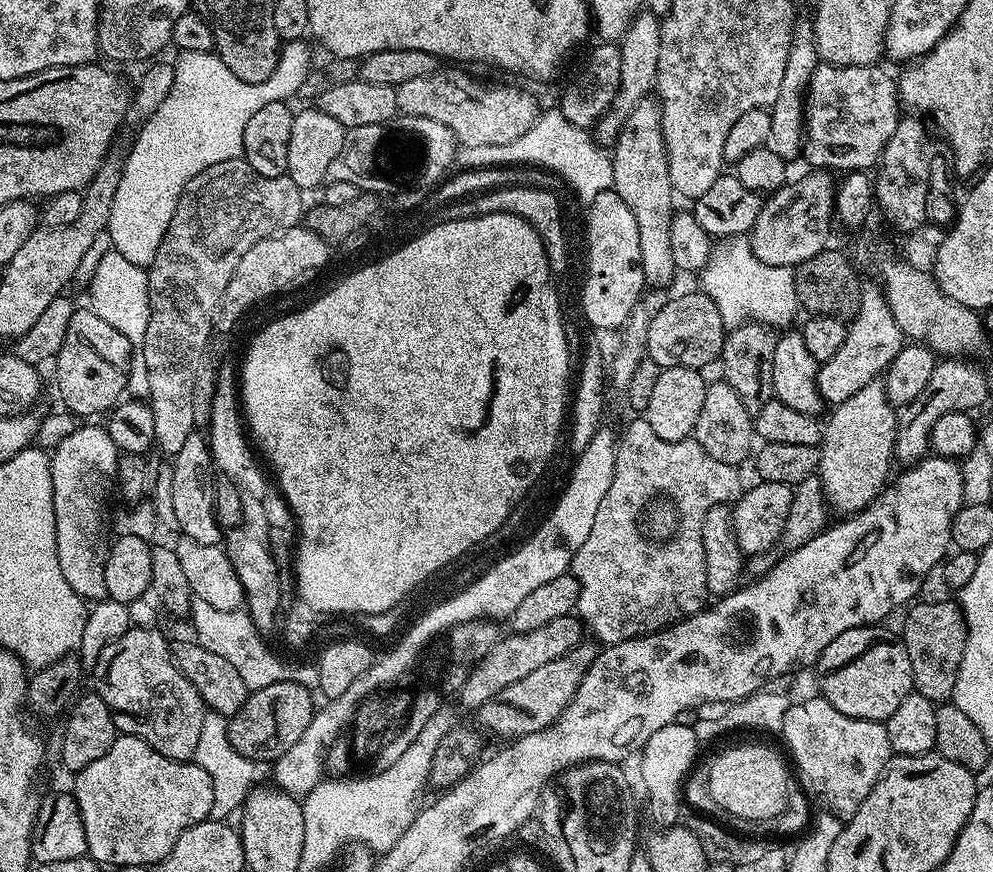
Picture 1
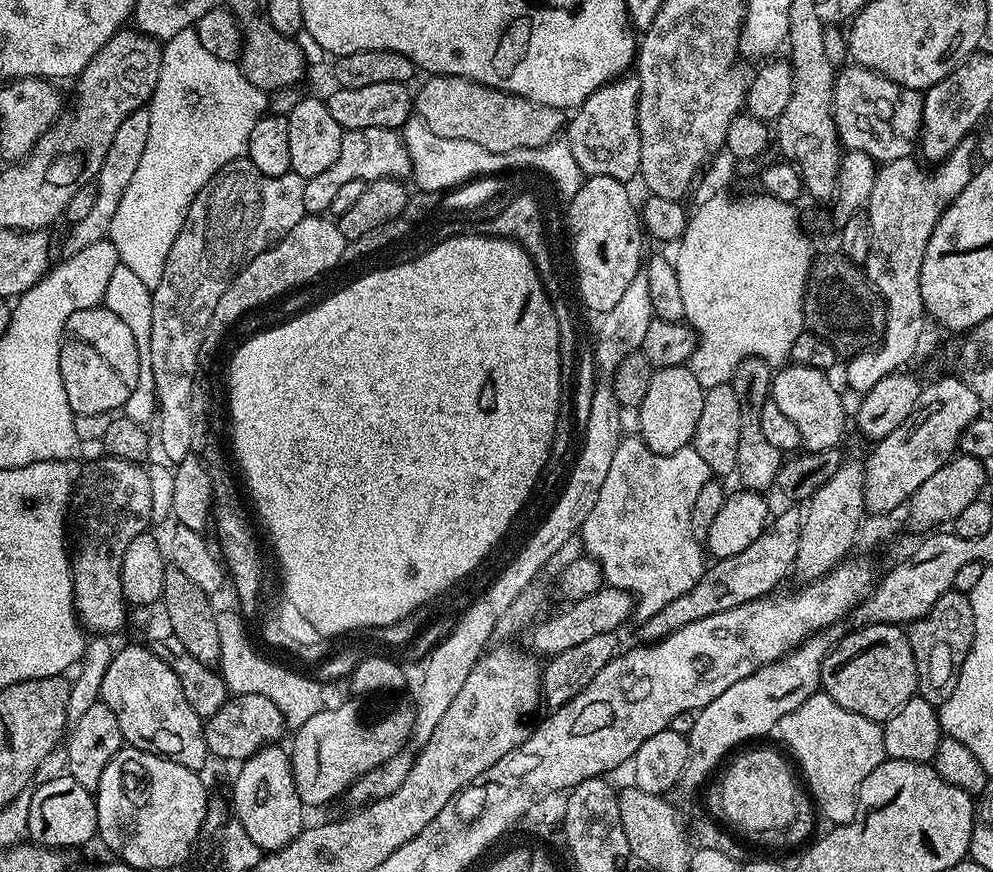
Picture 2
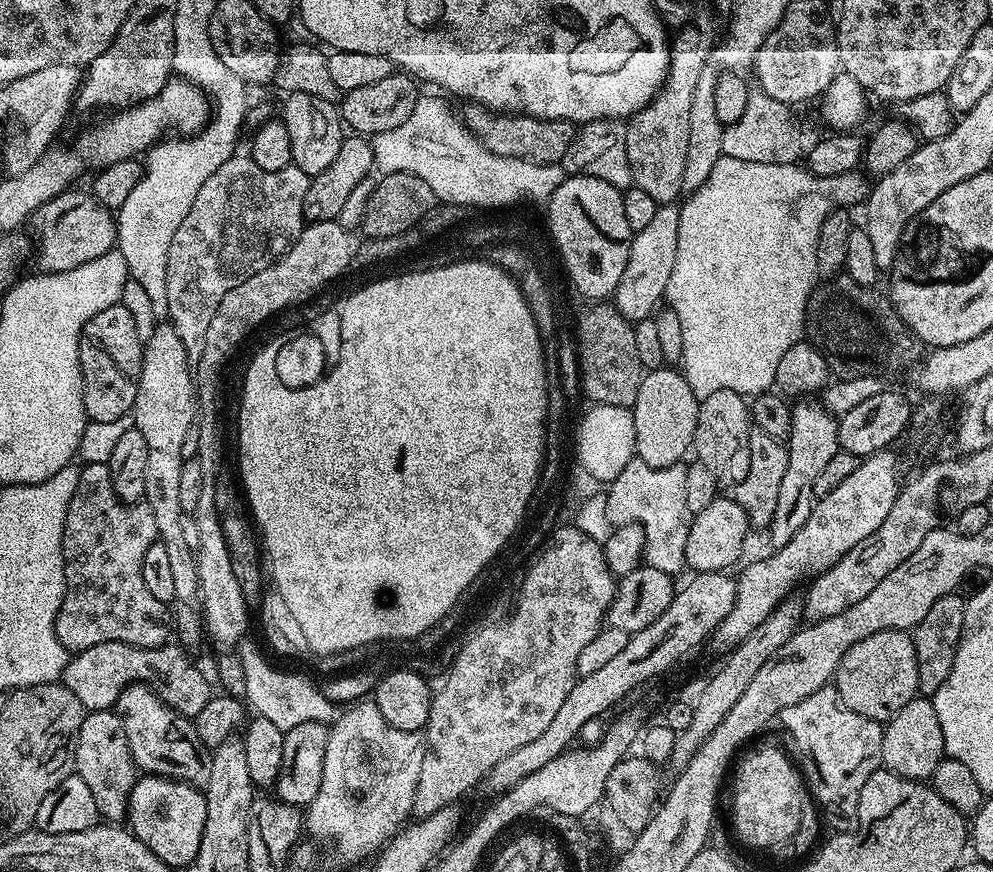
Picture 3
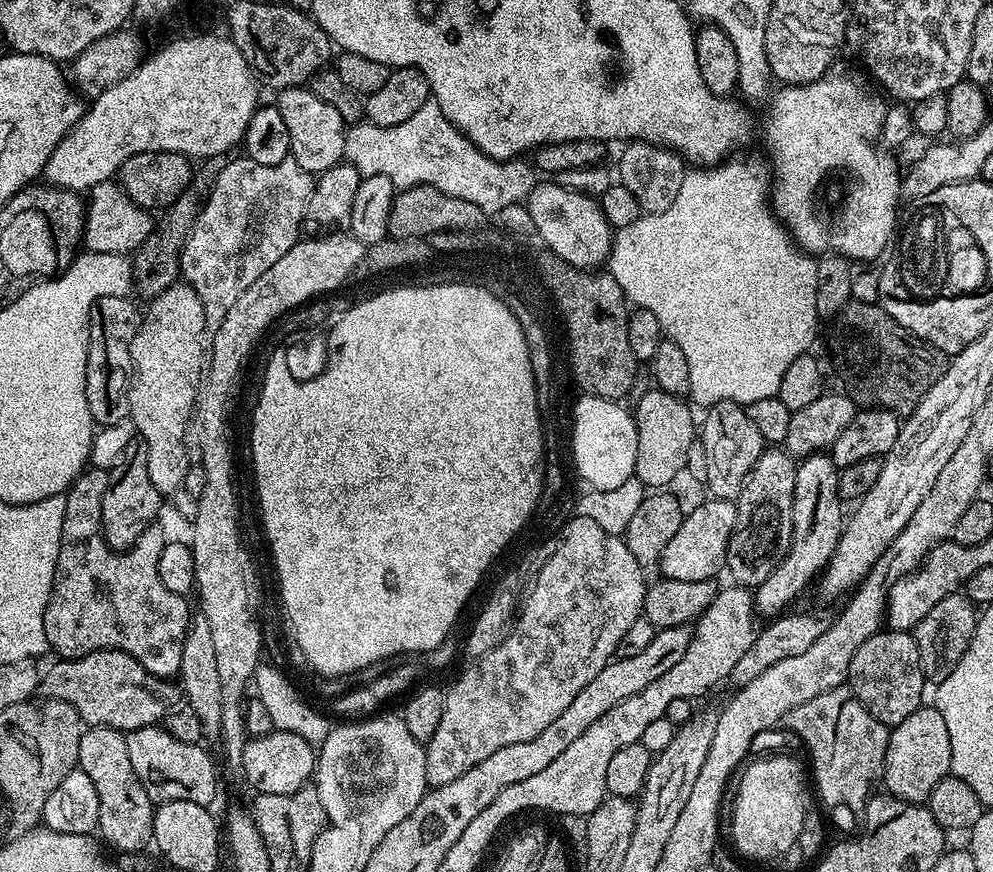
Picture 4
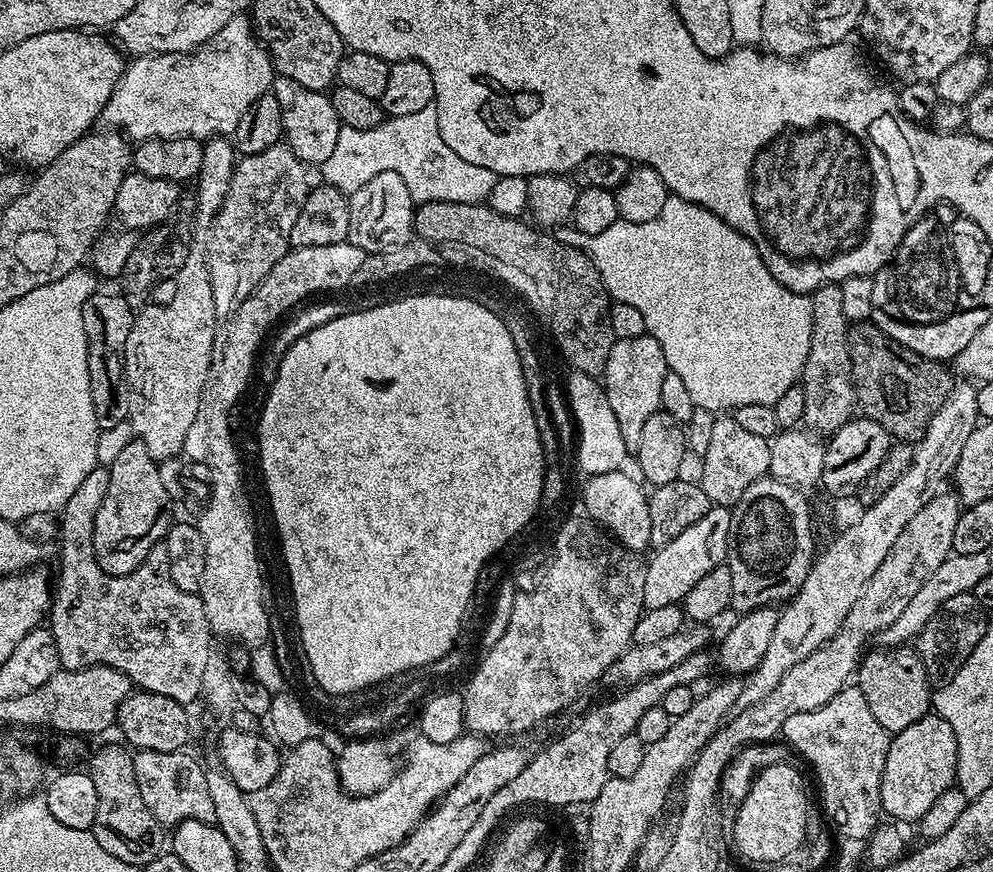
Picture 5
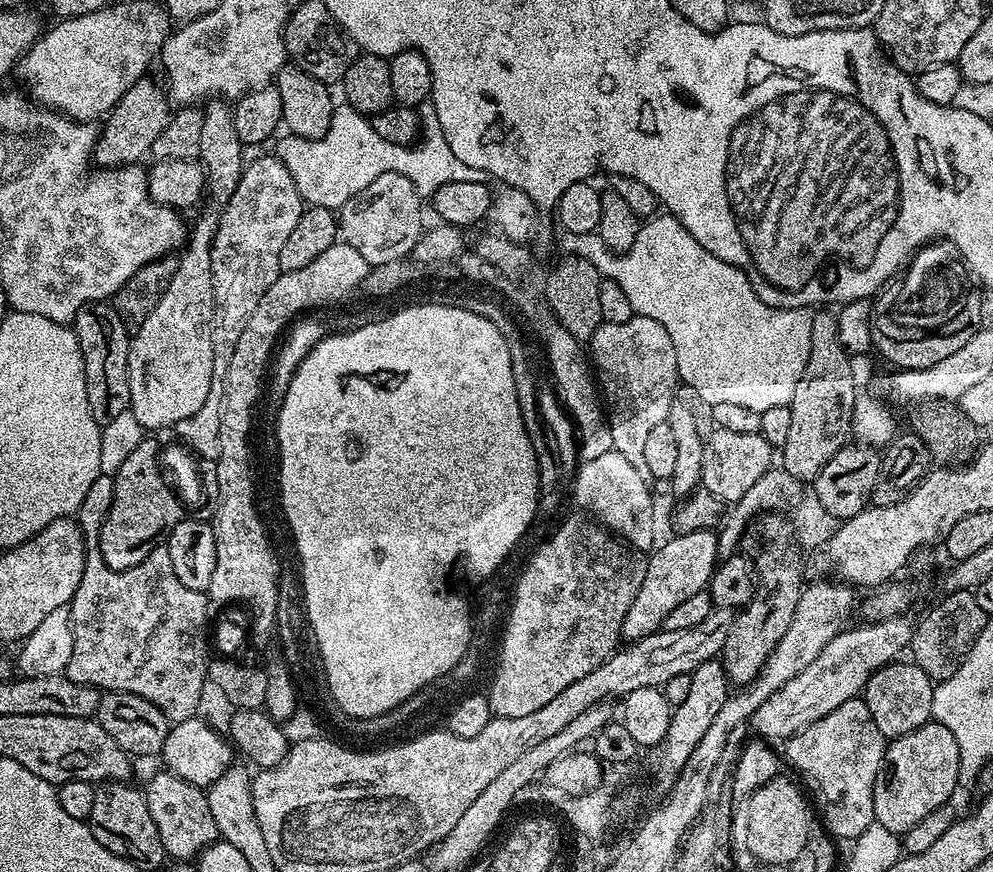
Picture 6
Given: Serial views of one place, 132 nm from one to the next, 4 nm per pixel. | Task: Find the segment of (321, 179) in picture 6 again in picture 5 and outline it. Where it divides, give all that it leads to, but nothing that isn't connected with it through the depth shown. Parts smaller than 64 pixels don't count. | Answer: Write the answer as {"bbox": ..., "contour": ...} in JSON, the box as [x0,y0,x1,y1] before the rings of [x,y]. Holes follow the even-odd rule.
{"bbox":[322,103,498,204],"contour":[[[435,103],[426,106],[426,110],[418,110],[418,114],[406,114],[405,116],[393,116],[385,119],[383,124],[374,126],[370,130],[358,130],[357,128],[341,127],[338,134],[338,146],[334,146],[334,154],[326,158],[322,165],[323,179],[333,184],[345,194],[356,192],[370,178],[374,178],[383,172],[398,174],[406,182],[412,192],[413,201],[420,204],[430,202],[470,202],[479,204],[487,201],[488,195],[494,190],[498,179],[495,172],[486,170],[482,166],[474,166],[474,162],[466,162],[466,158],[458,158],[450,146],[442,138],[438,130],[438,110]]]}

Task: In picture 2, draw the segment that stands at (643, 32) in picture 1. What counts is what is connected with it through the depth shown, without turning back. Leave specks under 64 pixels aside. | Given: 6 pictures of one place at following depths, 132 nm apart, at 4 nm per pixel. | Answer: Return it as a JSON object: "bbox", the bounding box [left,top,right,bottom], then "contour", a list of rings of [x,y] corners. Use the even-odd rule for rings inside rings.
{"bbox":[566,74,642,182],"contour":[[[625,74],[594,90],[594,94],[590,94],[590,98],[586,98],[586,102],[571,113],[566,124],[566,143],[585,177],[601,176],[625,182],[639,177],[642,158],[636,117],[639,93],[639,75]]]}

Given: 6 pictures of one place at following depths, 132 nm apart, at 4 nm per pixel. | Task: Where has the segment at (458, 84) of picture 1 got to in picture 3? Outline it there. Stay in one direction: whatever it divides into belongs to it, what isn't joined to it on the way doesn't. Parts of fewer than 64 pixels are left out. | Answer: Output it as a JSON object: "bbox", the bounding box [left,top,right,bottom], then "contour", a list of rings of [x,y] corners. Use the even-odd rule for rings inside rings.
{"bbox":[463,102,578,164],"contour":[[[471,102],[465,103],[463,107],[464,124],[480,139],[482,146],[506,158],[522,158],[535,164],[560,164],[578,131],[577,125],[571,120],[543,120],[533,116],[494,112],[486,106]]]}

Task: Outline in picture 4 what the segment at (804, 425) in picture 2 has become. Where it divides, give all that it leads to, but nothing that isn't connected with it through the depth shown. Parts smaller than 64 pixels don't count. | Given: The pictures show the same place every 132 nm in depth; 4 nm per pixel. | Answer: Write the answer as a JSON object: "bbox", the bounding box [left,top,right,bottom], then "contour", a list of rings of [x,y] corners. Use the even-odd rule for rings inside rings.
{"bbox":[754,455,846,618],"contour":[[[831,455],[806,456],[799,461],[792,495],[792,545],[781,558],[780,564],[772,571],[770,578],[766,578],[766,582],[754,589],[754,608],[761,617],[775,618],[781,615],[789,607],[787,604],[812,578],[814,580],[832,559],[846,523],[845,513],[840,513],[842,501],[836,489],[837,475],[838,469]]]}

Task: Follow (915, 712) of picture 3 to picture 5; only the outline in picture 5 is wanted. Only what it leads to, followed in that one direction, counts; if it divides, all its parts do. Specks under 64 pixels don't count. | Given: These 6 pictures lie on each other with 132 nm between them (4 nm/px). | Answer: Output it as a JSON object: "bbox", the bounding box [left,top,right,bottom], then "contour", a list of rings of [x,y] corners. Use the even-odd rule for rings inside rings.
{"bbox":[880,714,958,822],"contour":[[[929,714],[918,718],[914,726],[906,726],[906,730],[895,733],[889,739],[888,753],[886,754],[886,766],[882,770],[882,790],[880,791],[880,807],[888,812],[896,820],[912,820],[919,822],[922,814],[930,810],[942,790],[953,787],[956,784],[956,763],[958,762],[958,742],[954,738],[954,729],[946,718]]]}

